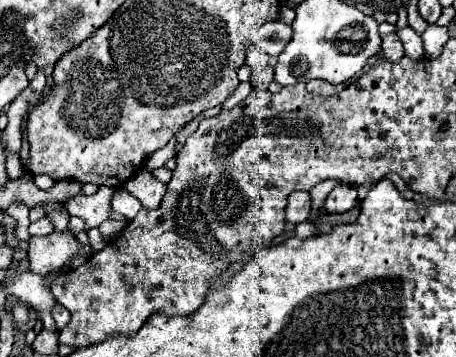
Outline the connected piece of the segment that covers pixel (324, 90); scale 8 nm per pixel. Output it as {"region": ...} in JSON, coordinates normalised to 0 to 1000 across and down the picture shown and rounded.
{"region":[[[697,218],[697,224],[684,224],[684,230],[671,230],[671,246],[675,246],[675,258],[684,258],[684,263],[711,263],[711,269],[728,269],[728,263],[741,263],[741,258],[750,258],[768,230],[776,230],[776,218],[772,224],[763,224],[763,230],[750,230],[750,235],[724,235],[724,230],[715,230],[715,224],[706,224],[706,218]]]}

